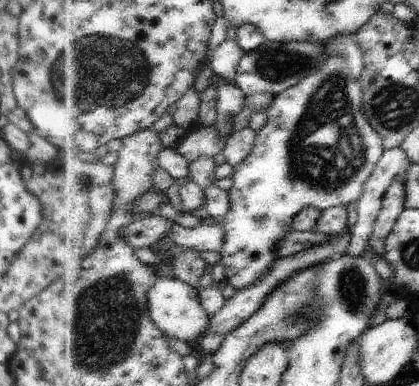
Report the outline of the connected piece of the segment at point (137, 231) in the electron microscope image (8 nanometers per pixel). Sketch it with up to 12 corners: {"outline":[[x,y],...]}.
{"outline":[[154,214],[136,217],[121,231],[134,250],[168,237],[174,221]]}

